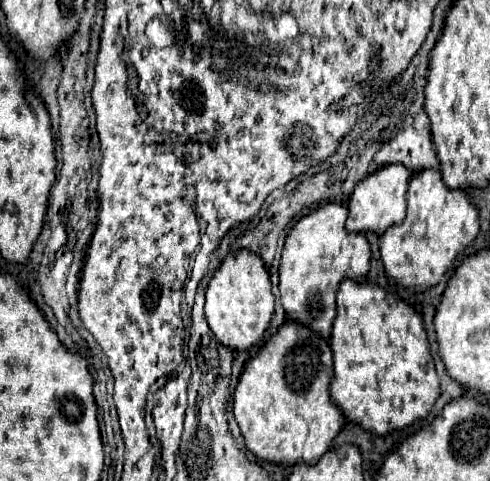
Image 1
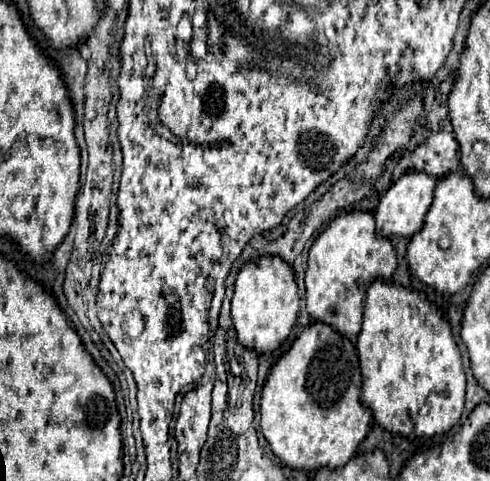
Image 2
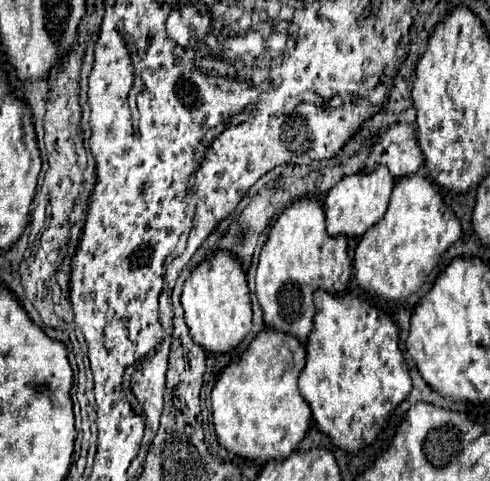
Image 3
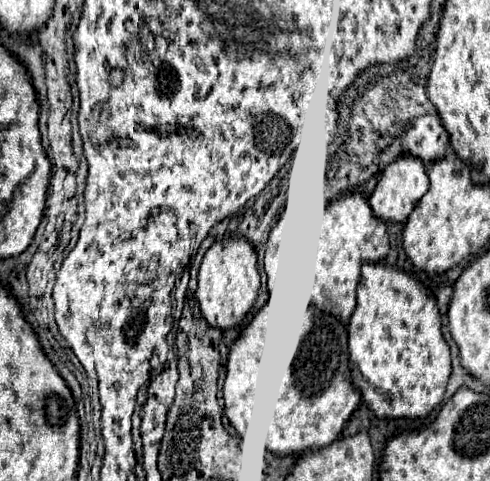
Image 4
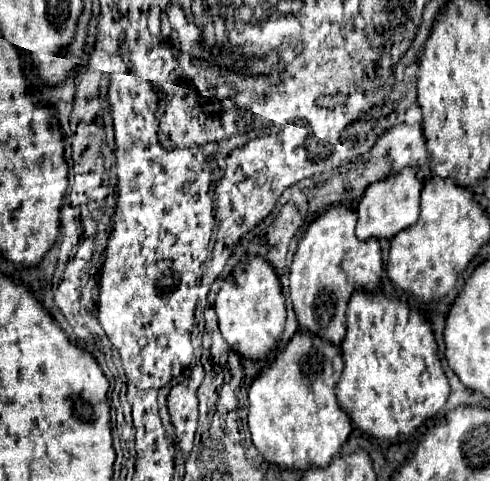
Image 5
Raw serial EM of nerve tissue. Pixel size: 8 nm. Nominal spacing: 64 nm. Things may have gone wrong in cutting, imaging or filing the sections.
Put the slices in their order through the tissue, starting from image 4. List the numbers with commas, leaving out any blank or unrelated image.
4, 2, 1, 5, 3

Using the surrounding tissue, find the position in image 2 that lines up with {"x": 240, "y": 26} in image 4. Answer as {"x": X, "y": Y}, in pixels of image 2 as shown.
{"x": 278, "y": 44}

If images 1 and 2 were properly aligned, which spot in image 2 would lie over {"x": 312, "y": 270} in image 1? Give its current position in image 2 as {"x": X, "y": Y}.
{"x": 338, "y": 277}

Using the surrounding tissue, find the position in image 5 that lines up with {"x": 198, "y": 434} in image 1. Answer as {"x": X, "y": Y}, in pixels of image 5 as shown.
{"x": 209, "y": 438}

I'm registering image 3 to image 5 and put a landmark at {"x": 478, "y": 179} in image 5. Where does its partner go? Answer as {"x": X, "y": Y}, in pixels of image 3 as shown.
{"x": 470, "y": 185}

